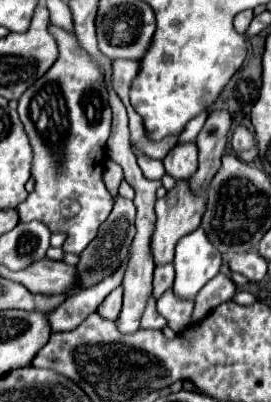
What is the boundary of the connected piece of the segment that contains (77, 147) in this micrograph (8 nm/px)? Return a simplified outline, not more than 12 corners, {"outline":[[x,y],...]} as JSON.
{"outline":[[75,34],[19,98],[39,220],[81,254],[113,208],[111,108]]}

